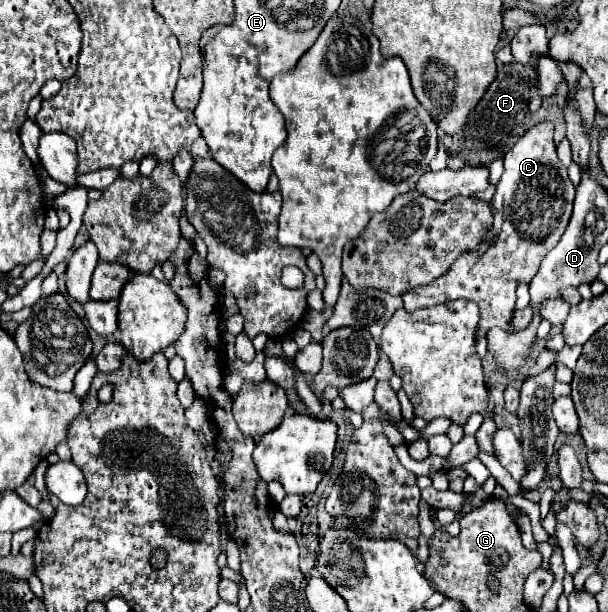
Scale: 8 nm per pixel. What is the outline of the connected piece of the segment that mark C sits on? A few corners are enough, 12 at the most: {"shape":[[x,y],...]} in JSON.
{"shape":[[540,121],[504,155],[488,245],[404,293],[412,313],[470,299],[476,341],[508,329],[572,215]]}

